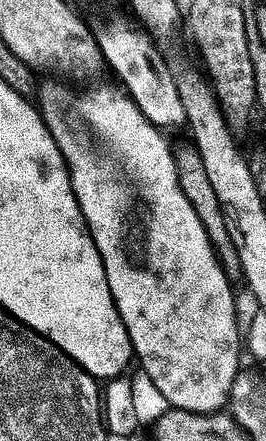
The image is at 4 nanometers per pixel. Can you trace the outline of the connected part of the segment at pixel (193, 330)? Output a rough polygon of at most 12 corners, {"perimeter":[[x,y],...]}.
{"perimeter":[[39,86],[139,368],[229,404],[233,282],[123,88]]}

